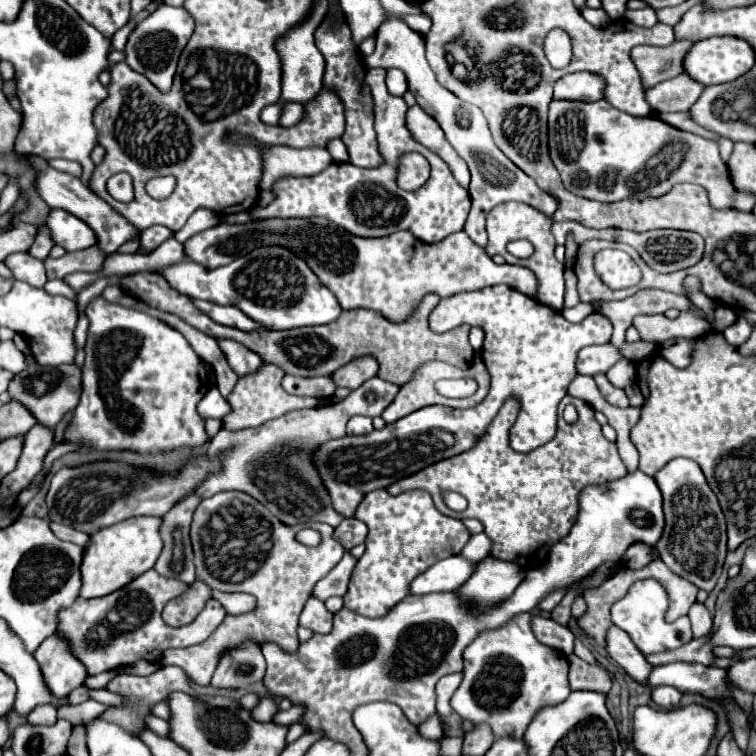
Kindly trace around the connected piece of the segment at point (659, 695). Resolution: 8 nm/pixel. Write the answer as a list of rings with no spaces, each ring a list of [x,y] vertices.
[[[653,687],[651,699],[661,707],[673,707],[681,701],[681,693],[675,687]]]

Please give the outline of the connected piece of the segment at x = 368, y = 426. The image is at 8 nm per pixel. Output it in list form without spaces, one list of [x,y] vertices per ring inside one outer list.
[[[351,417],[349,423],[347,423],[347,435],[365,435],[365,433],[371,433],[373,431],[373,423],[371,423],[371,417]]]

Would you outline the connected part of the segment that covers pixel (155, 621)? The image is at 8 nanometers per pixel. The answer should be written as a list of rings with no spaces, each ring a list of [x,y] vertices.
[[[151,569],[111,595],[99,599],[79,597],[69,609],[63,609],[59,613],[57,631],[69,637],[73,653],[83,661],[89,675],[99,675],[103,671],[111,671],[121,665],[133,665],[141,659],[149,663],[161,663],[165,649],[193,647],[203,643],[227,615],[223,605],[211,599],[193,623],[177,629],[169,627],[161,619],[161,611],[169,599],[179,597],[185,589],[187,585],[183,581],[163,577]]]

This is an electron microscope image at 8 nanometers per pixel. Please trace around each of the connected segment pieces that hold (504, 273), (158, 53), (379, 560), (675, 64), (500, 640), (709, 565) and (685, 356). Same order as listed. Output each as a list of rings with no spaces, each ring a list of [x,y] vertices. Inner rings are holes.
[[[309,217],[309,219],[259,219],[259,221],[245,223],[245,225],[221,223],[217,227],[211,227],[203,233],[193,235],[189,241],[185,241],[183,251],[185,251],[187,259],[191,259],[203,267],[215,269],[221,265],[229,265],[237,257],[243,257],[249,251],[263,247],[263,245],[283,245],[289,251],[293,251],[295,255],[299,255],[313,269],[313,273],[317,273],[319,281],[337,297],[337,301],[343,309],[369,307],[373,311],[383,313],[391,321],[403,321],[405,317],[409,317],[409,313],[413,313],[417,303],[427,293],[437,293],[439,297],[451,297],[453,293],[459,293],[459,291],[477,291],[477,289],[483,289],[489,285],[505,283],[505,285],[525,293],[527,297],[537,299],[537,277],[527,267],[509,265],[509,263],[495,265],[491,261],[491,257],[483,251],[483,247],[477,247],[477,243],[473,243],[469,239],[469,235],[463,231],[449,235],[441,243],[427,245],[427,243],[415,239],[409,231],[399,231],[399,233],[393,233],[389,237],[379,237],[379,239],[365,239],[365,237],[355,237],[355,235],[343,231],[341,227],[331,225],[331,221],[317,219],[317,217]]]
[[[159,5],[145,21],[141,21],[135,31],[131,33],[127,47],[125,47],[125,55],[127,55],[127,65],[131,69],[135,69],[137,73],[145,75],[159,91],[169,91],[171,83],[173,83],[173,75],[175,75],[175,67],[177,67],[177,59],[183,51],[183,47],[187,45],[189,37],[193,35],[195,29],[195,21],[193,17],[187,13],[185,7],[169,7],[169,5]]]
[[[385,489],[367,493],[355,517],[369,527],[365,541],[367,549],[351,575],[349,591],[343,599],[347,609],[357,611],[365,617],[383,617],[389,613],[393,605],[409,595],[411,581],[417,575],[425,573],[433,563],[441,559],[459,555],[471,537],[469,529],[461,521],[439,513],[429,493],[419,489],[405,491],[395,497]]]
[[[675,41],[669,47],[633,47],[631,59],[641,73],[643,85],[655,87],[665,79],[673,79],[681,75],[683,59],[691,49],[693,41]]]
[[[521,613],[503,627],[481,633],[473,645],[465,649],[463,659],[463,681],[451,699],[451,707],[475,725],[489,723],[495,737],[521,739],[541,707],[557,705],[571,693],[567,659],[535,639],[531,631],[531,613]]]
[[[673,459],[657,475],[655,481],[663,493],[665,529],[659,541],[659,559],[677,575],[689,579],[707,593],[713,591],[727,555],[725,517],[715,493],[709,489],[703,471],[691,459]]]
[[[673,339],[669,343],[663,343],[657,351],[665,361],[671,365],[685,369],[691,363],[691,353],[693,353],[693,341],[691,339]]]

